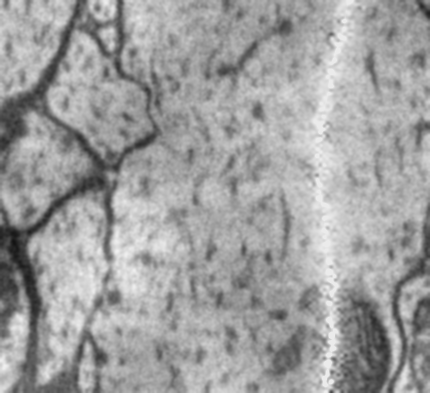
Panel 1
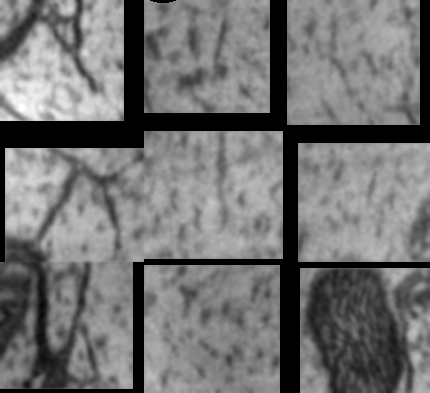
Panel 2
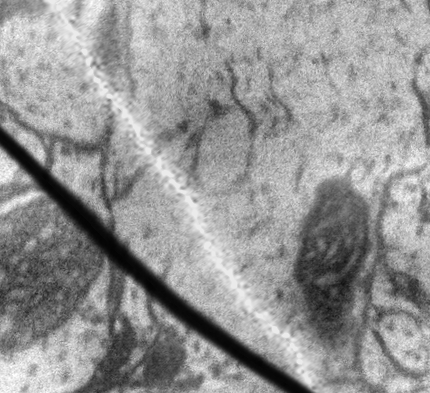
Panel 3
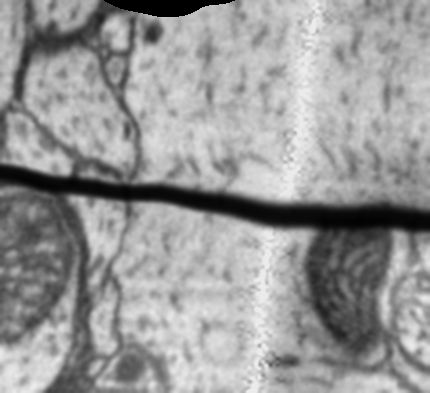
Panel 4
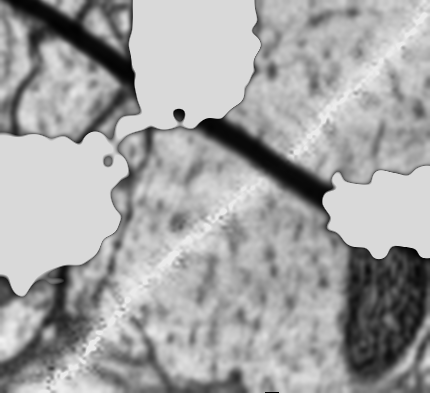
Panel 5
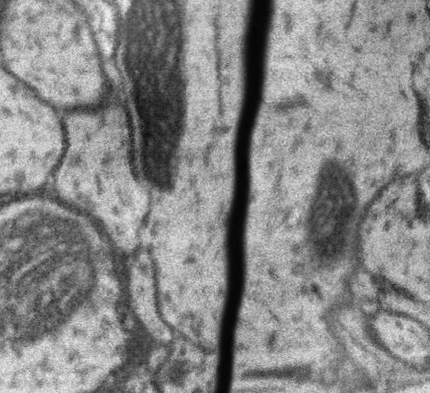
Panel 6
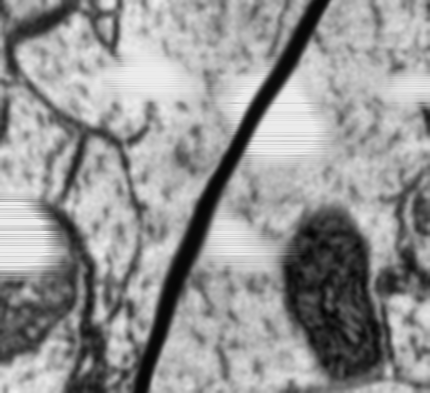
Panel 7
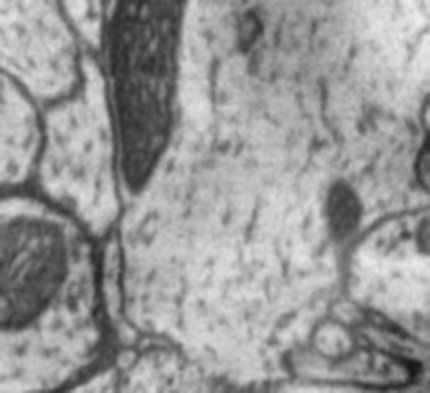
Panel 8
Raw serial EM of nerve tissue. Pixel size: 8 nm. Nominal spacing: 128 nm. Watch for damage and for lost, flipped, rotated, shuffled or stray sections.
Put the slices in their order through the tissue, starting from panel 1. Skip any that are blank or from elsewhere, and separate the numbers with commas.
1, 5, 2, 7, 4, 3, 6, 8

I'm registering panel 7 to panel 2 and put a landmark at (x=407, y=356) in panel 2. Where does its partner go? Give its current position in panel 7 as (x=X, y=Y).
(x=388, y=339)

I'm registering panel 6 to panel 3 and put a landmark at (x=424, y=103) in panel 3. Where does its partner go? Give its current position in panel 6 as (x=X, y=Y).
(x=426, y=106)

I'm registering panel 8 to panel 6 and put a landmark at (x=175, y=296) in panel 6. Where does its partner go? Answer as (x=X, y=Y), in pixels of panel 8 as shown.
(x=131, y=301)

